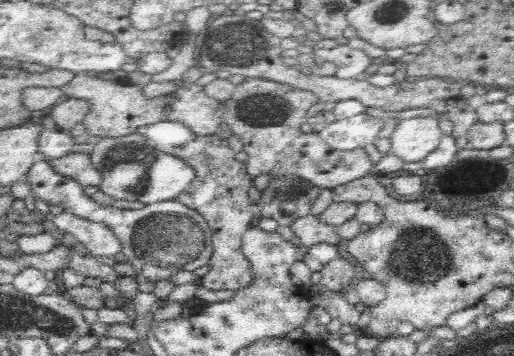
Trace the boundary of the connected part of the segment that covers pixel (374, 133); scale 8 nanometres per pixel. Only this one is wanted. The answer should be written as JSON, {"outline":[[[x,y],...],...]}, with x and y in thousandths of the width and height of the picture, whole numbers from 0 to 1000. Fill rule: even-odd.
{"outline":[[[700,317],[642,346],[621,382],[640,416],[665,427],[687,424],[728,404],[745,354],[739,331]]]}

